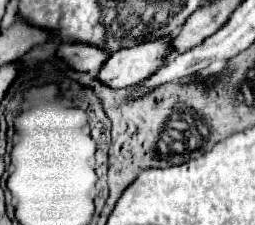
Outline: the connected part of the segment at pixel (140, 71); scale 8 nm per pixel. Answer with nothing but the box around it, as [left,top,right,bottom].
[98,37,170,89]

